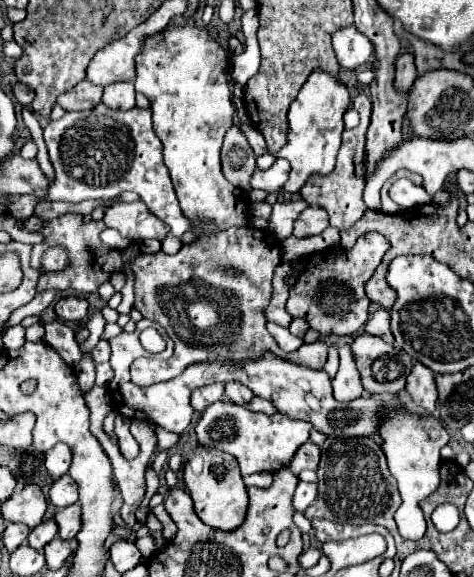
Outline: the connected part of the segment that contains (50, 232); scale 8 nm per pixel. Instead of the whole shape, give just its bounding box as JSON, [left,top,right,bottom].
[31,213,123,293]

